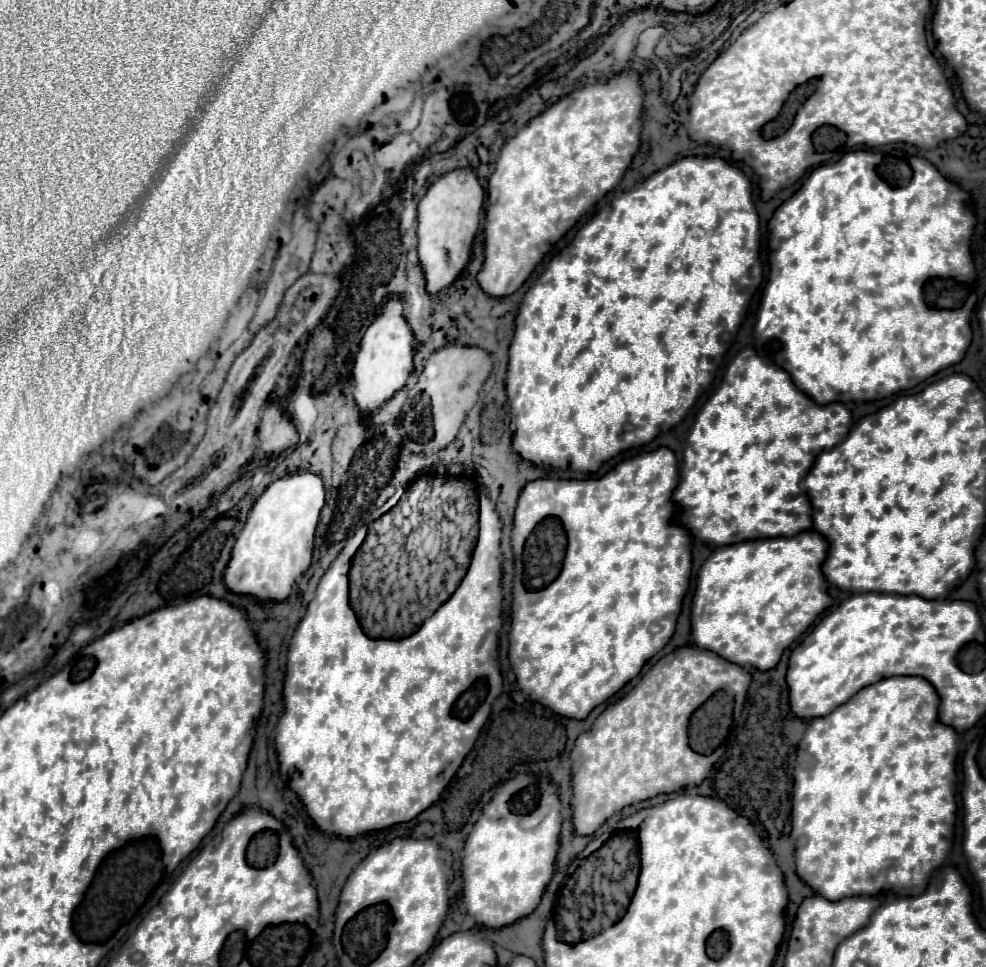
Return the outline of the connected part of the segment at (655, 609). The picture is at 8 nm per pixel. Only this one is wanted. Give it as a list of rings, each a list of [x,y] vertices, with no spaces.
[[[658,448],[620,462],[598,480],[534,480],[524,486],[512,528],[518,578],[514,576],[512,586],[508,660],[518,684],[518,690],[512,692],[516,694],[516,702],[536,702],[564,718],[584,720],[598,704],[612,698],[628,680],[638,676],[642,666],[666,646],[674,634],[692,570],[690,536],[684,528],[670,524],[674,512],[670,498],[676,484],[678,470],[674,452]]]

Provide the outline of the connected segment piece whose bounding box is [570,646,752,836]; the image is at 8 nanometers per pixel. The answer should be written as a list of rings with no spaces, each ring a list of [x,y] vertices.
[[[684,646],[684,648],[674,650],[674,652],[666,654],[664,658],[660,658],[642,676],[642,680],[630,690],[636,694],[626,694],[624,698],[614,702],[612,708],[608,706],[596,718],[594,726],[576,740],[576,746],[572,750],[572,768],[570,768],[572,800],[574,800],[572,802],[574,832],[582,834],[582,836],[592,836],[612,814],[620,812],[622,808],[626,808],[630,804],[654,798],[658,794],[672,794],[682,788],[690,788],[702,783],[723,755],[722,753],[725,752],[725,746],[720,746],[720,744],[726,738],[728,728],[732,724],[732,706],[734,706],[733,718],[740,718],[740,712],[746,702],[750,678],[752,678],[750,668],[746,668],[746,666],[742,668],[738,664],[726,662],[718,654],[700,650],[696,646]]]

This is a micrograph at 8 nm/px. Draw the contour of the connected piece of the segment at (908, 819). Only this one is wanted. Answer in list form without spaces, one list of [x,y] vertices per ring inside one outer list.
[[[918,676],[884,678],[872,686],[862,688],[846,704],[838,706],[830,716],[814,718],[808,724],[808,730],[798,746],[796,778],[794,778],[794,792],[792,792],[792,818],[790,818],[792,832],[790,832],[790,836],[794,842],[794,858],[796,858],[798,878],[804,884],[808,884],[816,894],[820,894],[828,900],[840,900],[846,896],[880,896],[884,892],[896,892],[900,896],[920,894],[920,890],[924,890],[924,886],[928,886],[928,878],[930,878],[932,870],[939,869],[944,865],[946,856],[954,843],[955,824],[960,810],[956,802],[955,790],[964,779],[964,770],[958,769],[957,757],[956,730],[950,726],[944,726],[938,720],[938,694],[930,682],[926,682],[924,678],[918,678]]]

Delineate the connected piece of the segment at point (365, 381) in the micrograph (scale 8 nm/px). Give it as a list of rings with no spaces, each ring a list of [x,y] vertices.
[[[390,296],[386,306],[378,312],[376,320],[368,326],[352,368],[354,402],[364,422],[368,422],[376,412],[380,412],[380,408],[394,396],[394,392],[404,388],[406,378],[412,372],[412,356],[412,330],[404,320],[402,300],[398,296]]]

